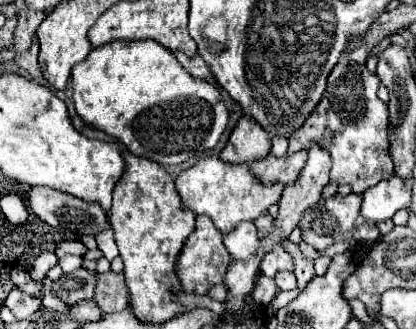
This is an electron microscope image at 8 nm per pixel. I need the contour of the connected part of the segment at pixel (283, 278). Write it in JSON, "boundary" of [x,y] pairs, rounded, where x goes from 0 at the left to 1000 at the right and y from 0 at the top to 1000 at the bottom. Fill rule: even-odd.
{"boundary":[[[668,827],[659,851],[663,851],[663,863],[668,863],[673,881],[712,881],[716,875],[707,827]]]}

